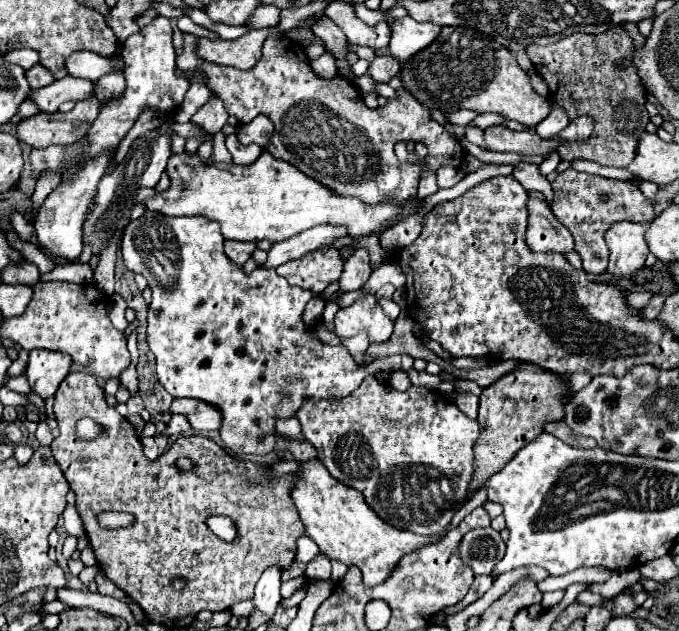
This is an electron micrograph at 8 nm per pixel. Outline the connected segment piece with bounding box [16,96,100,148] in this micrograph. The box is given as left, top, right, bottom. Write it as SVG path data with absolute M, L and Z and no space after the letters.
M96 96L92 100L80 100L76 102L76 108L72 112L42 112L32 118L26 118L24 122L20 122L16 136L34 148L48 148L52 144L72 144L86 136L98 112L100 102Z

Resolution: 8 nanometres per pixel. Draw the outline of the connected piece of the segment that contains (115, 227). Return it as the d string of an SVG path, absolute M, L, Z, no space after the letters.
M190 122L186 124L170 124L170 128L166 132L148 132L140 138L134 140L134 144L130 146L124 162L112 172L112 174L104 174L102 180L100 180L100 186L98 186L98 194L96 194L96 208L94 212L90 214L90 218L84 222L84 238L92 244L92 250L94 254L102 252L100 256L100 264L98 268L94 270L94 280L92 284L104 292L106 296L112 296L114 294L114 264L116 264L116 250L120 246L120 240L122 240L122 230L124 226L128 224L128 218L130 218L130 210L134 206L134 198L136 198L136 192L144 186L148 188L154 188L160 180L160 176L164 173L168 158L172 156L172 134L176 136L186 136L190 134L190 128L192 128L192 136L204 136L204 132L200 132L200 128L192 126Z

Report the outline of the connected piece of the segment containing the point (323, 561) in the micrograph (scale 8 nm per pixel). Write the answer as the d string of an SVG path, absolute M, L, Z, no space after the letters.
M318 554L312 562L308 562L308 568L306 568L306 576L308 576L310 580L312 580L312 578L328 580L328 578L330 578L330 572L332 572L330 560L328 560L324 554Z

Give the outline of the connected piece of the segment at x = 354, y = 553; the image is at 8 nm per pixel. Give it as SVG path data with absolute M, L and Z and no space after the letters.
M318 460L302 462L302 470L296 474L298 474L298 480L292 490L292 498L300 512L302 524L306 526L306 534L320 546L320 550L330 560L338 560L338 562L346 564L348 568L350 566L360 568L362 582L366 586L376 586L376 584L386 582L390 578L390 574L396 570L402 556L418 550L422 546L440 542L440 538L458 526L467 514L488 501L485 487L481 488L454 514L451 523L442 534L416 536L408 530L398 530L398 528L386 524L384 520L380 520L380 516L376 516L376 512L364 502L364 496L360 492L334 480L326 472L326 468L320 466Z

